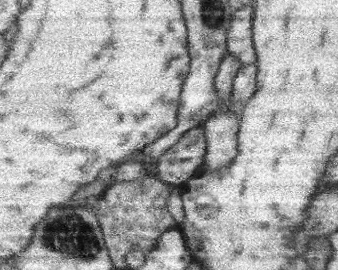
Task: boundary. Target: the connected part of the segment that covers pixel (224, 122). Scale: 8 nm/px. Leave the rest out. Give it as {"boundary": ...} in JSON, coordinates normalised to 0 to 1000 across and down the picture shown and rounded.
{"boundary":[[[660,404],[624,426],[607,459],[615,559],[607,626],[651,633],[675,619],[707,570],[707,422]]]}

